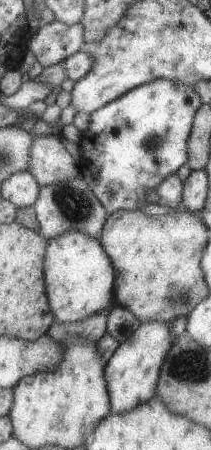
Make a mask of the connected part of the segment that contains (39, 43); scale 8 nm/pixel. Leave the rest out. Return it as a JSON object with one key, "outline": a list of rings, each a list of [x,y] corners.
{"outline":[[[55,19],[49,24],[43,24],[31,36],[28,47],[45,68],[63,62],[80,51],[84,43],[83,35],[81,23],[69,26]]]}

